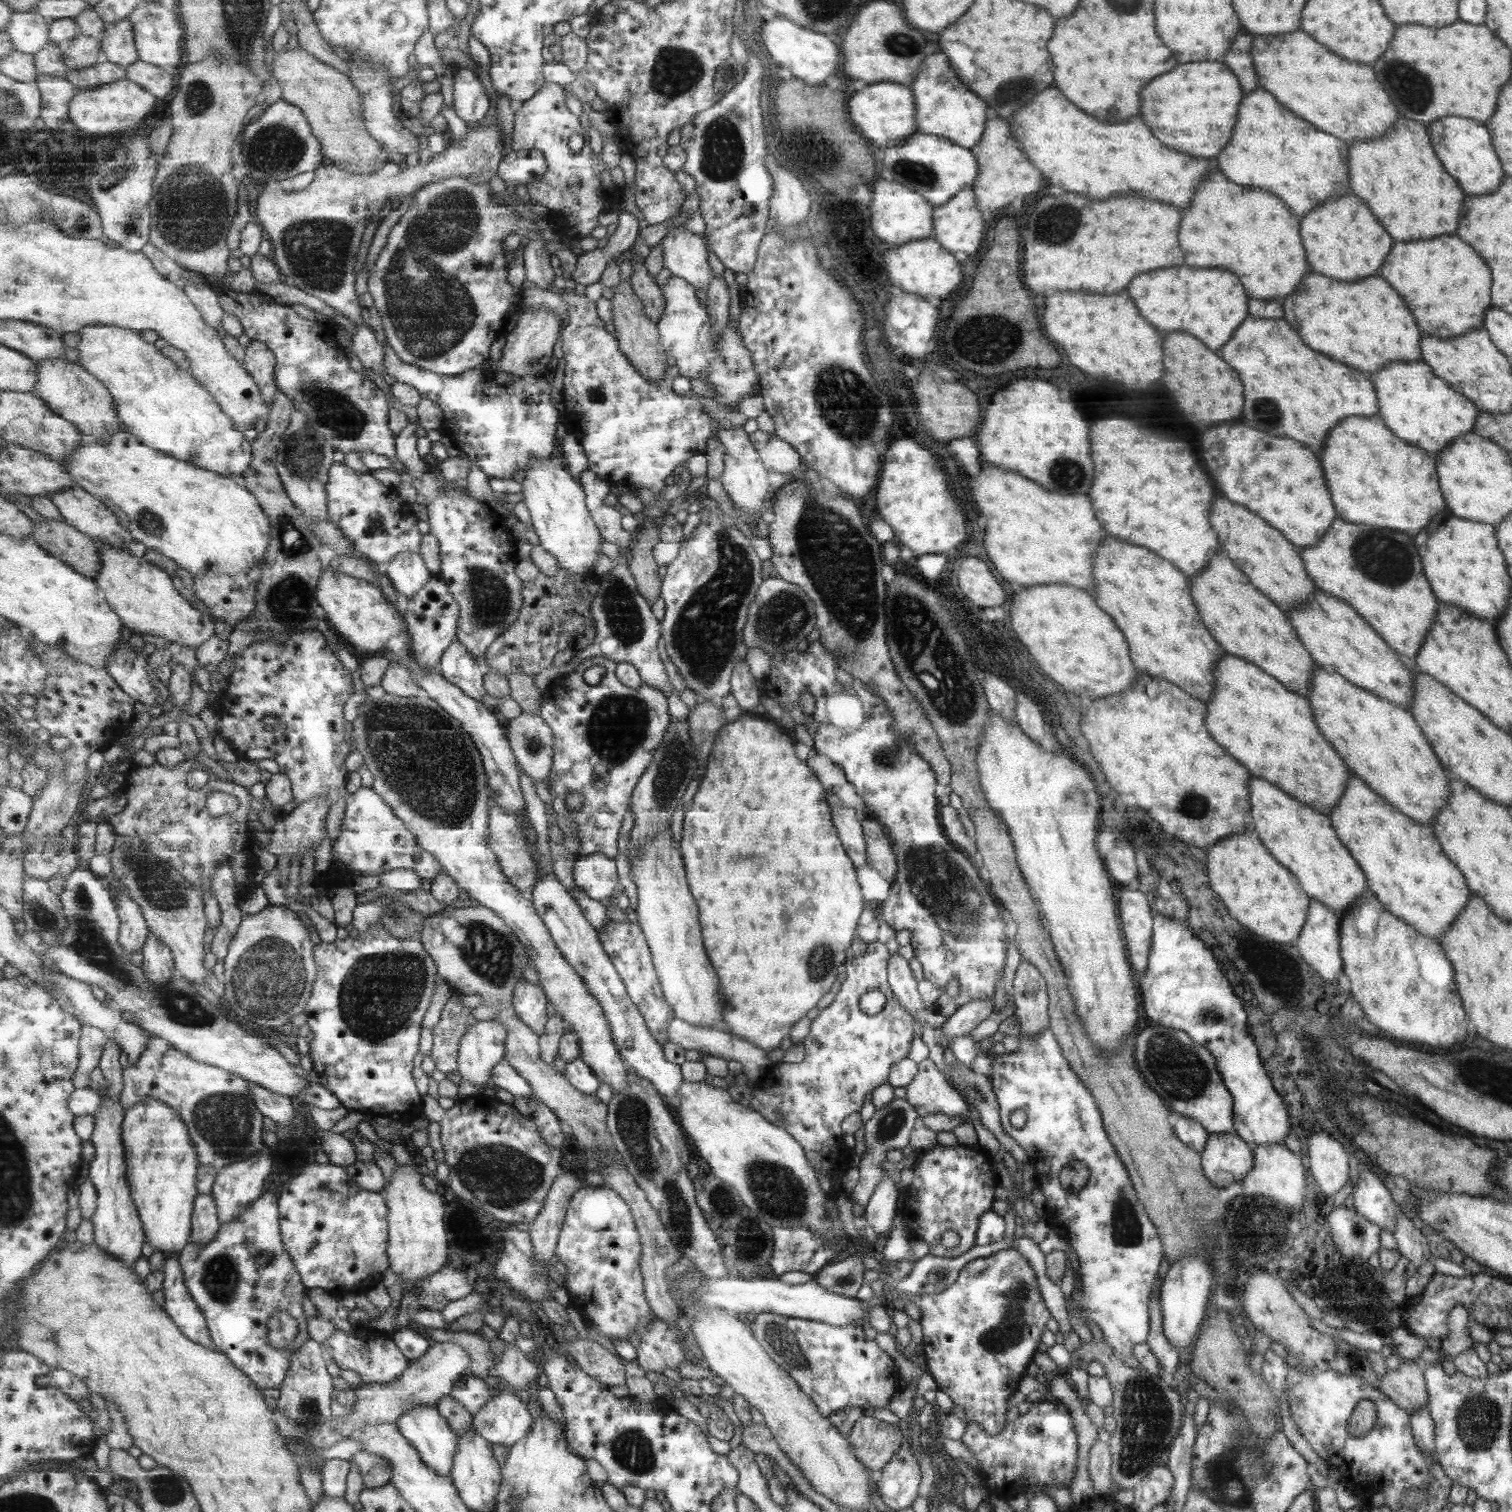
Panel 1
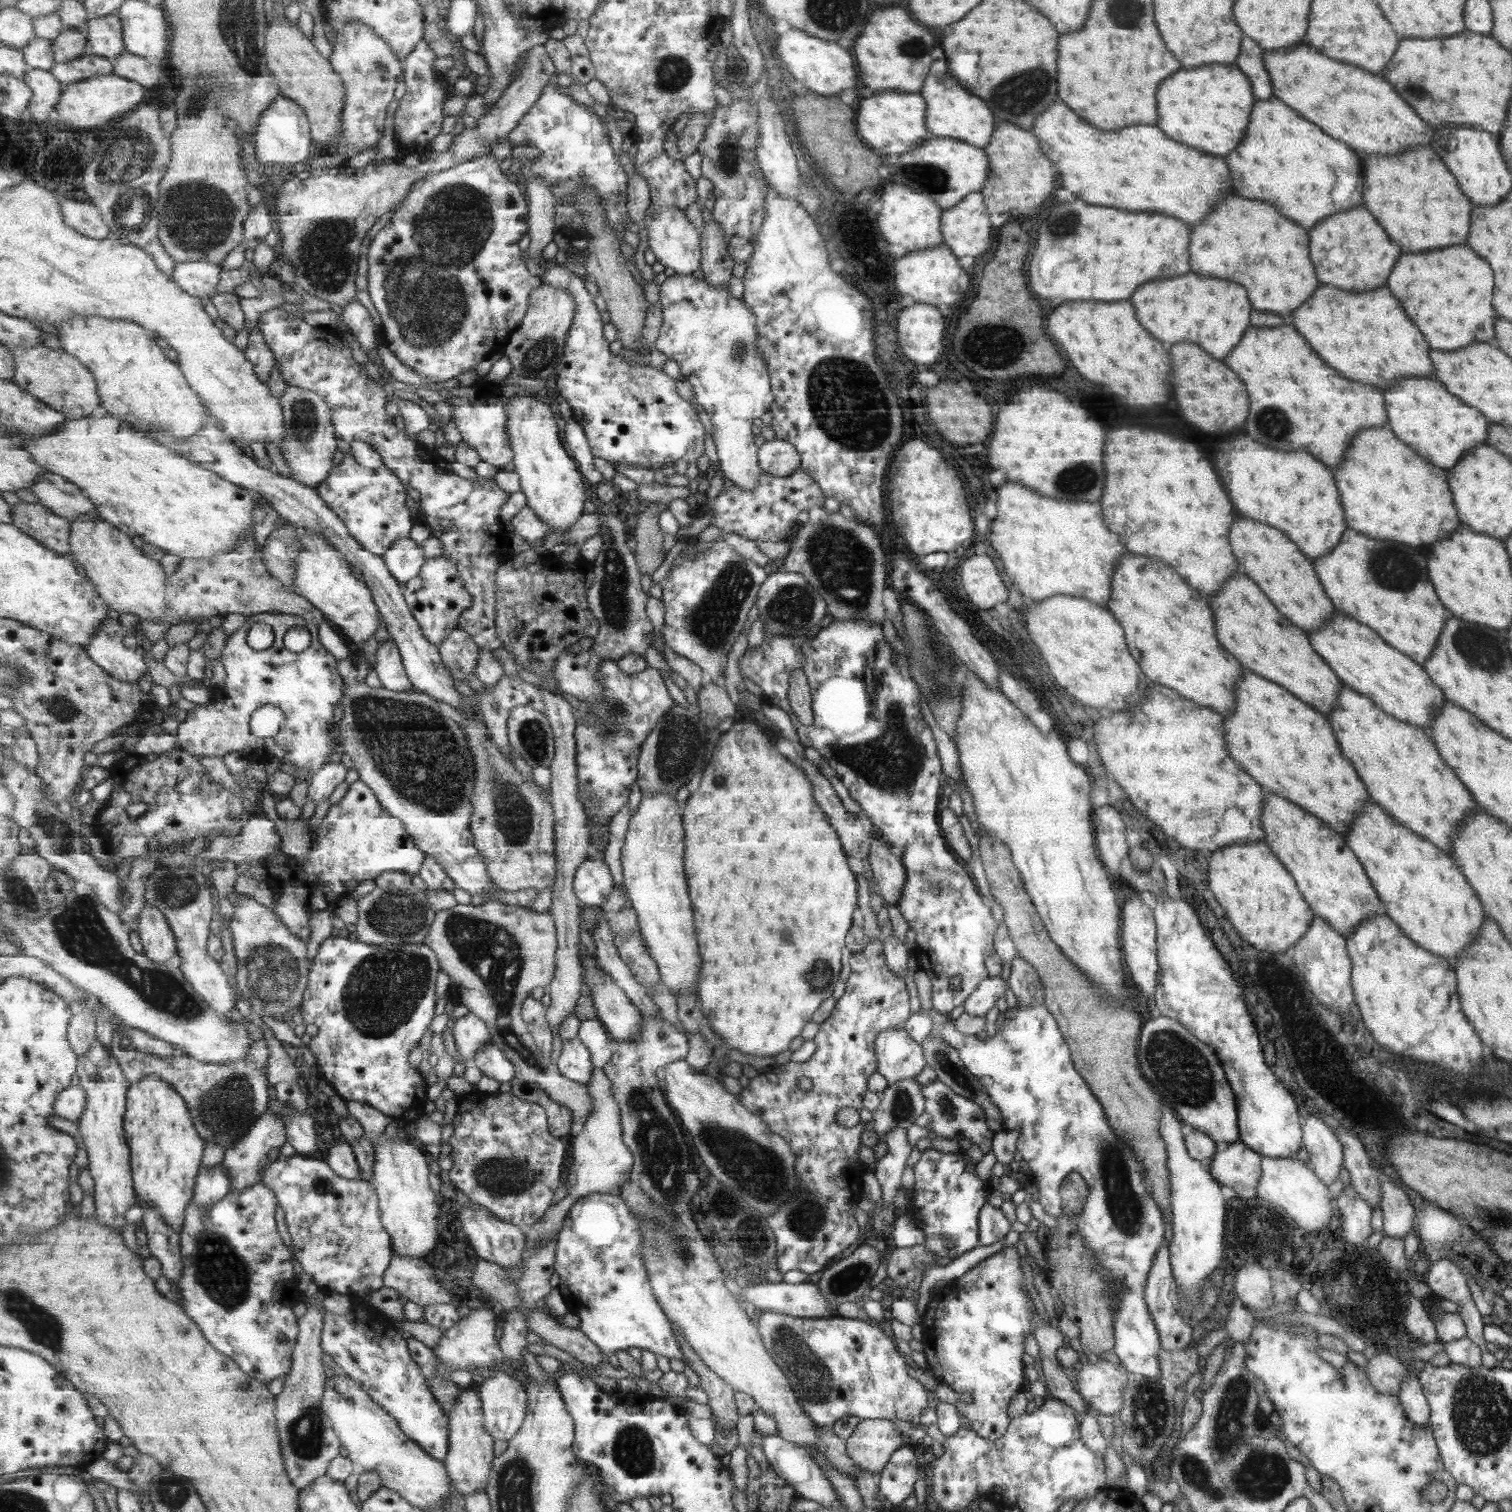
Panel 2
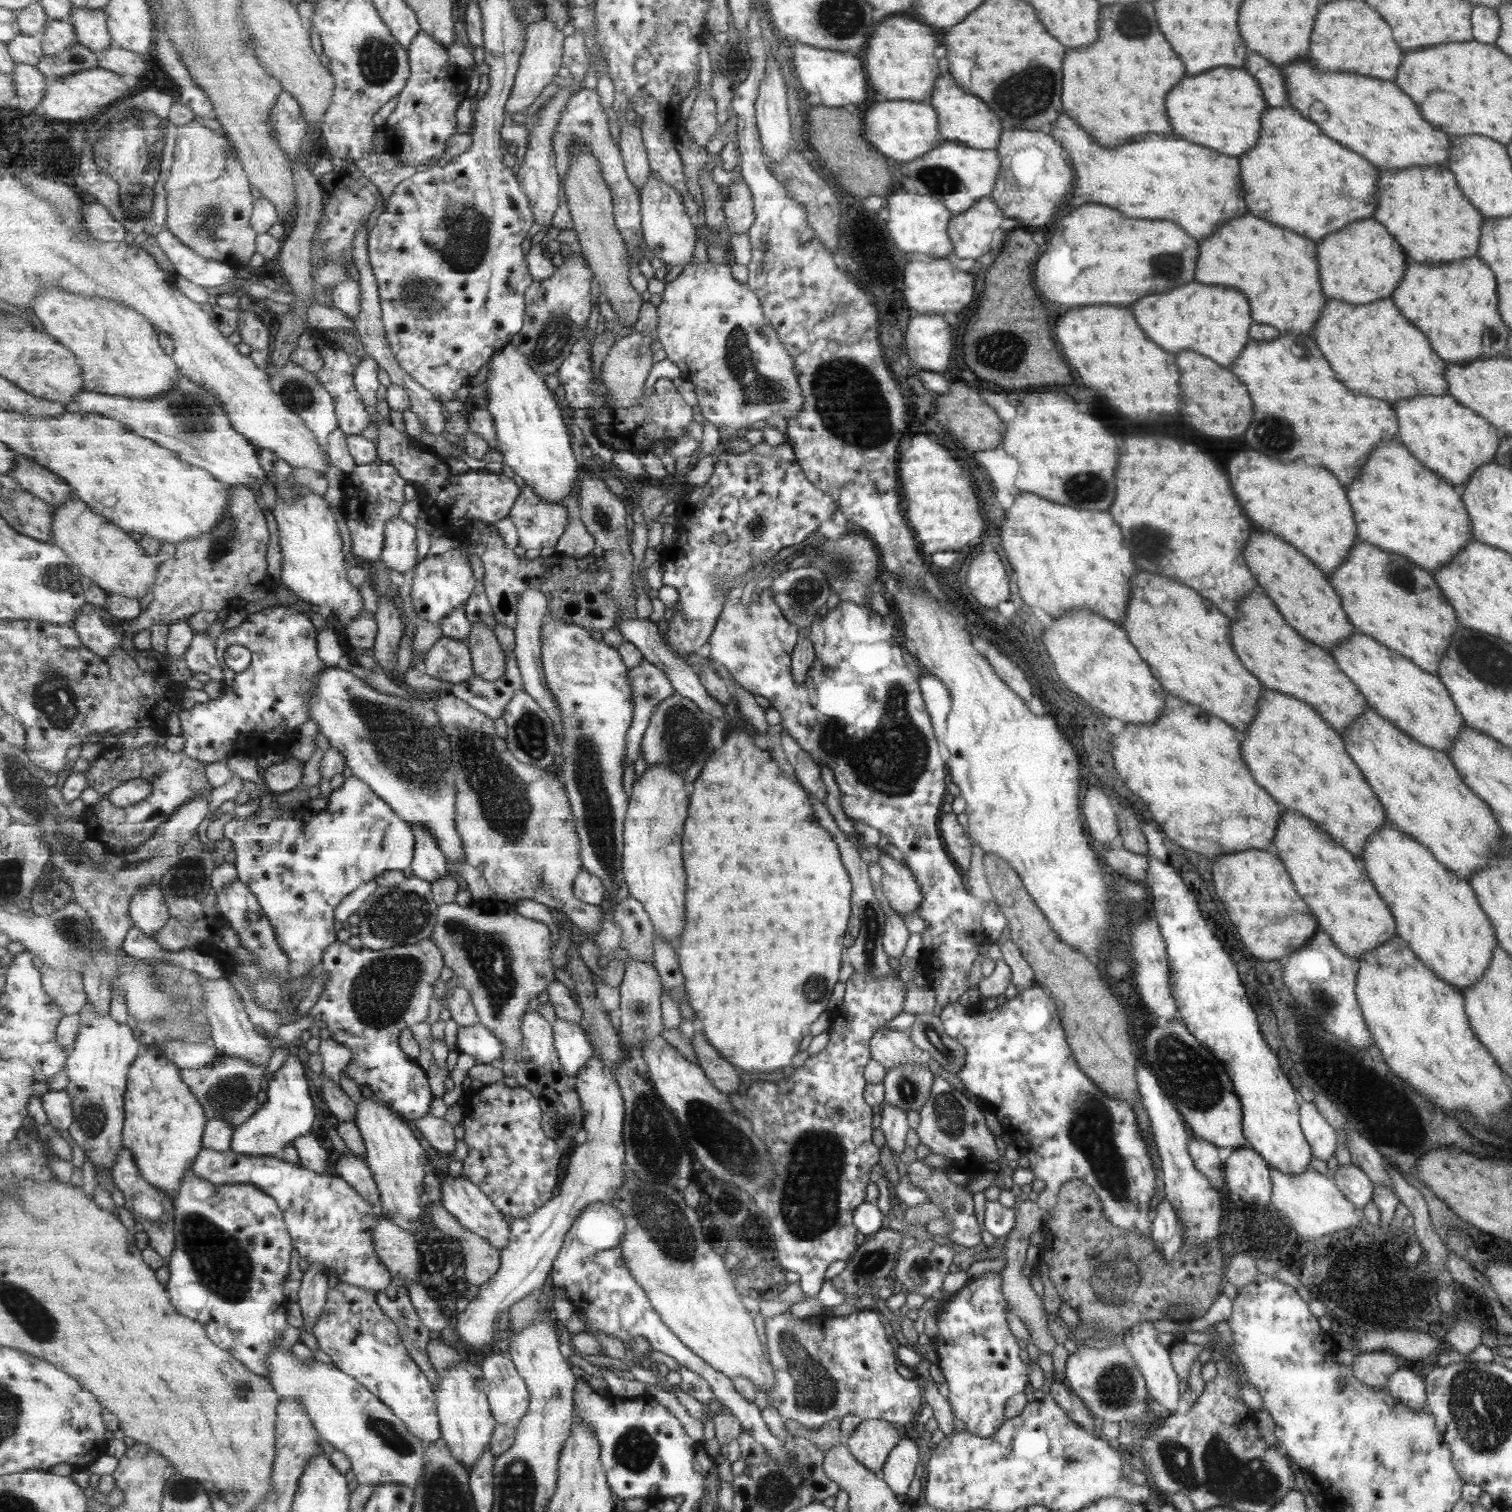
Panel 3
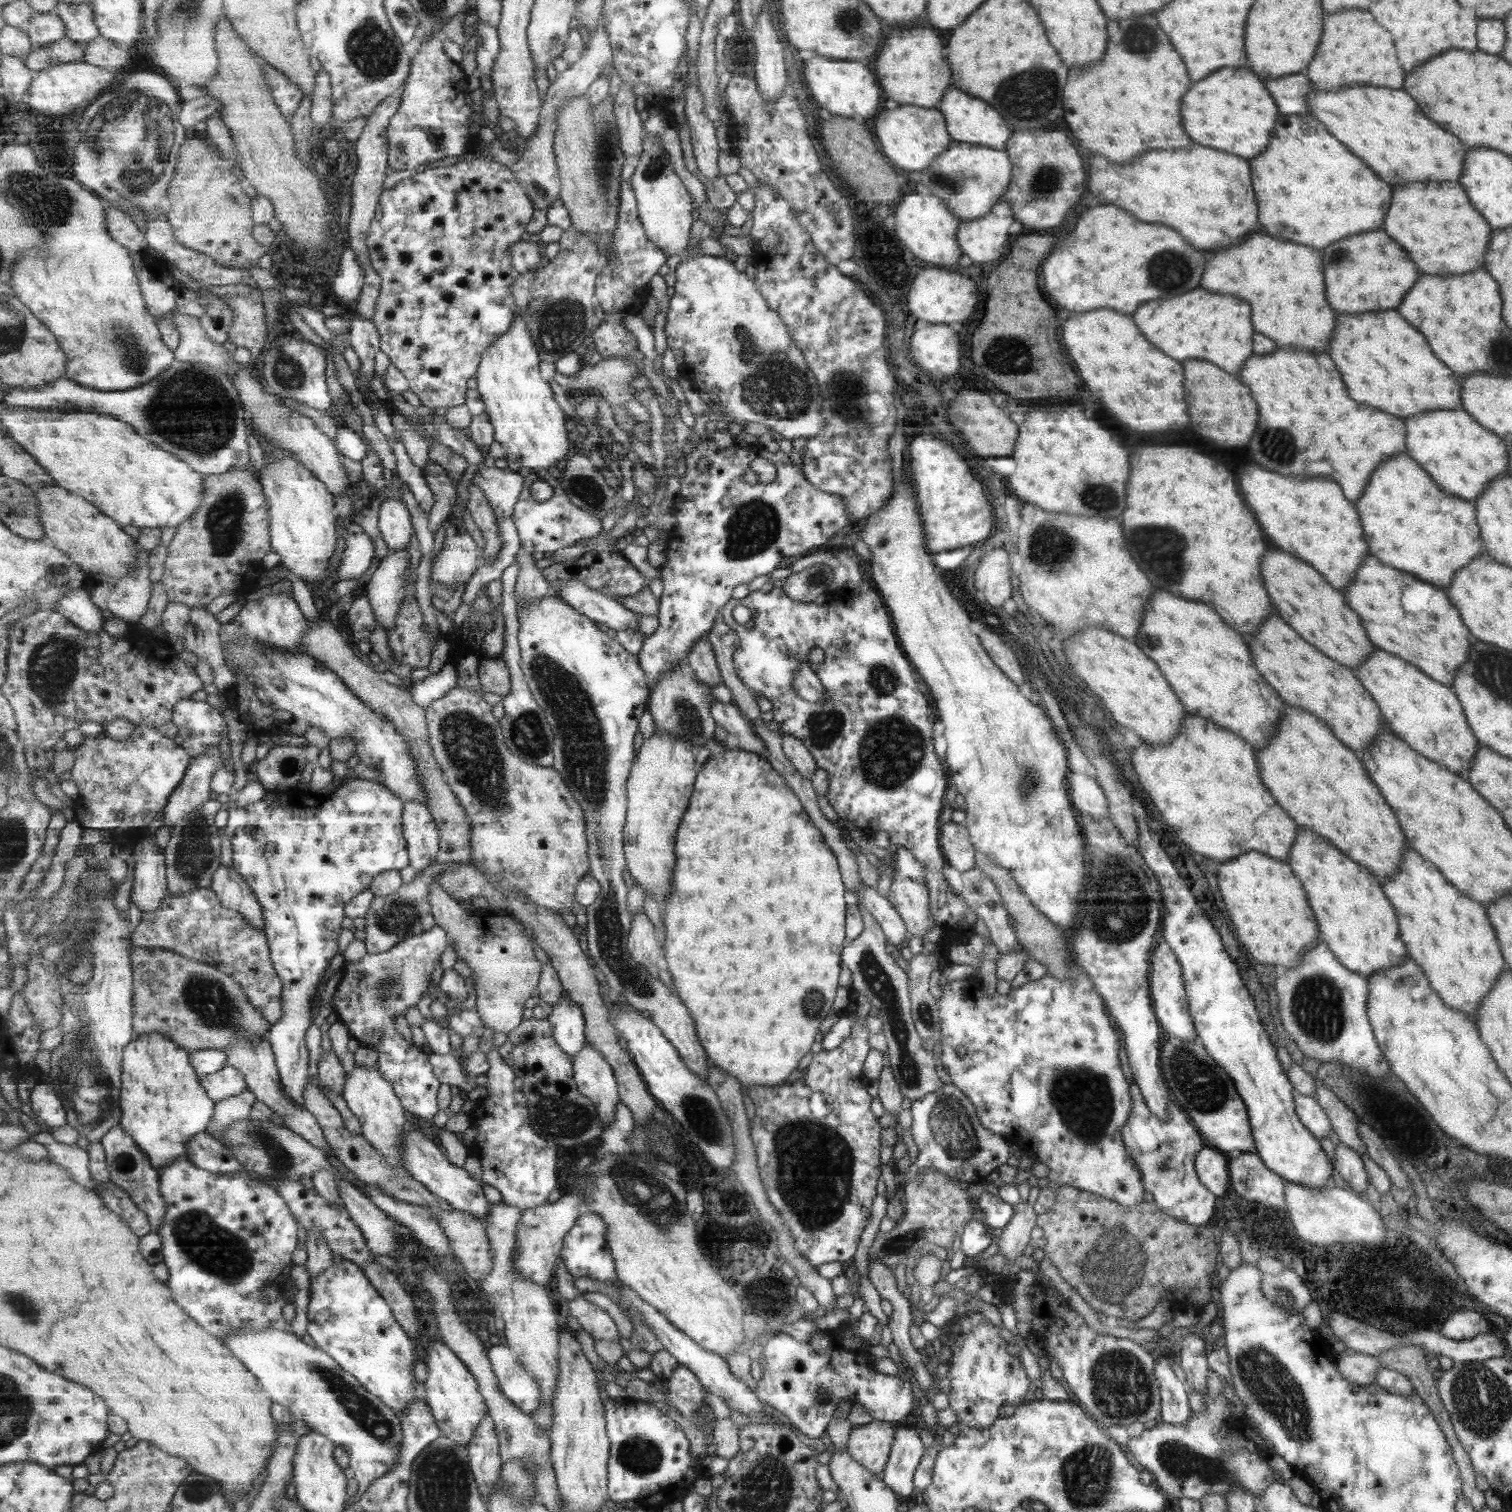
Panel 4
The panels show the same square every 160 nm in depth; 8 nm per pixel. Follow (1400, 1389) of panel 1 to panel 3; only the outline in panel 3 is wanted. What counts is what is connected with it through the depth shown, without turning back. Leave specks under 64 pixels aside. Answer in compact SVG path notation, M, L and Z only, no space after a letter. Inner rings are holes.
M1369 1351L1355 1356L1350 1368L1355 1380L1373 1389L1385 1390L1389 1377L1403 1365L1402 1360L1394 1354Z

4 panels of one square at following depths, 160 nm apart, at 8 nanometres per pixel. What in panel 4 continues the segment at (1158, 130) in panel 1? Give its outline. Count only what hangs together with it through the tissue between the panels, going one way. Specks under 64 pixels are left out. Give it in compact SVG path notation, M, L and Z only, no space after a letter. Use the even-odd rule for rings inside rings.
M1221 68L1213 72L1213 76L1195 82L1185 94L1181 112L1185 112L1185 128L1189 128L1189 136L1193 136L1195 144L1233 152L1247 160L1265 150L1269 130L1277 116L1275 102L1267 94L1263 82L1247 68Z

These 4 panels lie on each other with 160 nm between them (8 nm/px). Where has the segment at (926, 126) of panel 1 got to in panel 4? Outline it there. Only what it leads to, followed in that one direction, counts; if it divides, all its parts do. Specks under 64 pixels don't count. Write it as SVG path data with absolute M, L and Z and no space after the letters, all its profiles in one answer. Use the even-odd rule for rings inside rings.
M949 88L949 92L945 92L945 98L942 96L937 108L944 115L948 135L952 137L953 141L1002 151L1007 148L1009 130L1007 130L1003 118L985 102L981 102L977 98L969 98L967 94L959 92L957 88Z

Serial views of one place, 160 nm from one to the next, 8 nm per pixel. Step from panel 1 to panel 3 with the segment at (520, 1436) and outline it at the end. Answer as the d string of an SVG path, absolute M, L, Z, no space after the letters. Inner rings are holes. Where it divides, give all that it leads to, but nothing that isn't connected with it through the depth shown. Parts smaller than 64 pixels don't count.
M494 1349L481 1368L489 1382L488 1400L497 1423L518 1424L528 1415L532 1398L512 1357Z

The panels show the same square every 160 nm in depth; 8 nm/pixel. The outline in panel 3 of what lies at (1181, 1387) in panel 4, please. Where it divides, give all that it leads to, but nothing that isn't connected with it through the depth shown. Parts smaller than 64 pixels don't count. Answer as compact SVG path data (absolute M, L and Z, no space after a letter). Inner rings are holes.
M1143 1321L1132 1324L1127 1332L1120 1337L1120 1342L1127 1345L1132 1360L1135 1360L1135 1365L1140 1368L1147 1384L1148 1395L1154 1400L1156 1407L1163 1412L1163 1416L1169 1417L1181 1410L1179 1405L1180 1393L1178 1392L1179 1379L1177 1379L1169 1360L1168 1348L1163 1347L1157 1341L1157 1334L1152 1321Z

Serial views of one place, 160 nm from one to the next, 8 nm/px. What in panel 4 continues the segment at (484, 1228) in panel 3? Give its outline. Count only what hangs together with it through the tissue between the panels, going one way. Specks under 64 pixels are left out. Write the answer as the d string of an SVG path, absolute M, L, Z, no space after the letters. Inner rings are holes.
M415 1126L406 1134L404 1140L406 1146L406 1156L404 1156L404 1168L411 1173L415 1180L425 1184L430 1191L439 1197L445 1199L455 1210L470 1212L473 1216L484 1221L490 1215L490 1203L485 1198L482 1182L473 1180L469 1172L457 1165L454 1165L446 1154L443 1154L443 1148L435 1144L435 1139L429 1139L419 1128Z

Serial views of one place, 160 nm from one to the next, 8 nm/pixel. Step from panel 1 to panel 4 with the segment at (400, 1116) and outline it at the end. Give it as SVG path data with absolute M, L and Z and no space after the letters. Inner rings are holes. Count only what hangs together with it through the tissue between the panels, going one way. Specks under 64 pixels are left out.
M435 929L421 936L413 936L381 954L366 954L359 962L349 962L342 968L343 976L332 997L333 1011L345 1023L351 1037L378 1052L378 1068L388 1080L396 1095L413 1119L433 1120L439 1112L437 1092L441 1081L430 1063L430 1055L405 1041L396 1030L398 1016L407 1014L412 1006L418 1006L429 993L435 968L441 964L441 956L450 945L445 929Z

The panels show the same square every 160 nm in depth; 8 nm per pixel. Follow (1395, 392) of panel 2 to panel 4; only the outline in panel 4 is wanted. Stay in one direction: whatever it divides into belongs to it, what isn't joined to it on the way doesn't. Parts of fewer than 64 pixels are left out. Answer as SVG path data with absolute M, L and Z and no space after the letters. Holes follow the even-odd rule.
M1437 410L1405 419L1407 456L1437 480L1450 495L1473 503L1492 480L1508 474L1509 444L1494 432L1481 428L1469 413L1460 410Z

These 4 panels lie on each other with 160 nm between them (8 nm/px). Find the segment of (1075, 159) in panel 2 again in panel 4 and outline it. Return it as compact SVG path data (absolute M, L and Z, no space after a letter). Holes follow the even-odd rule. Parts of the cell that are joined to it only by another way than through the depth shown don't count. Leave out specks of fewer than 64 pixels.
M1191 144L1189 148L1145 152L1145 156L1139 156L1137 160L1133 160L1133 164L1113 164L1107 162L1105 156L1089 154L1086 167L1088 192L1091 196L1099 198L1111 186L1111 204L1117 204L1117 208L1125 208L1125 212L1133 212L1137 220L1161 222L1169 228L1177 228L1177 232L1181 232L1181 236L1185 236L1189 244L1201 250L1219 250L1229 246L1231 240L1243 236L1247 228L1251 228L1251 224L1257 220L1257 206L1253 202L1255 198L1249 182L1249 166L1243 158L1237 158L1233 154Z

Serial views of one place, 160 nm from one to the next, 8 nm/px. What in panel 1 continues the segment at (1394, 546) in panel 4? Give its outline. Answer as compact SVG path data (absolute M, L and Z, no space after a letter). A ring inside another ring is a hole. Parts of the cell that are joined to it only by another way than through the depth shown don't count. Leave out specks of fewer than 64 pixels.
M1377 414L1341 420L1341 424L1329 432L1329 440L1325 440L1325 448L1317 456L1321 456L1321 464L1325 464L1329 492L1333 492L1333 504L1337 504L1335 511L1341 520L1397 528L1413 536L1425 528L1429 518L1447 512L1439 490L1434 456L1396 437Z

